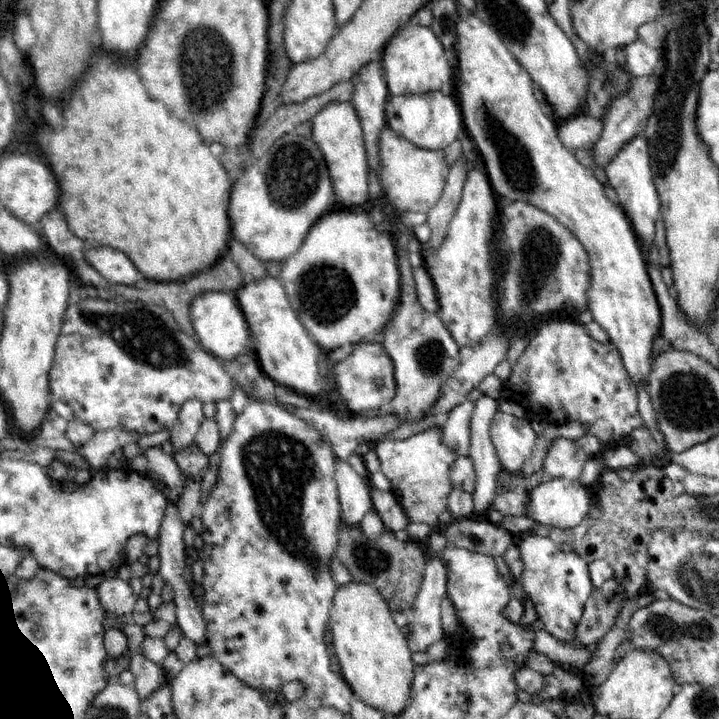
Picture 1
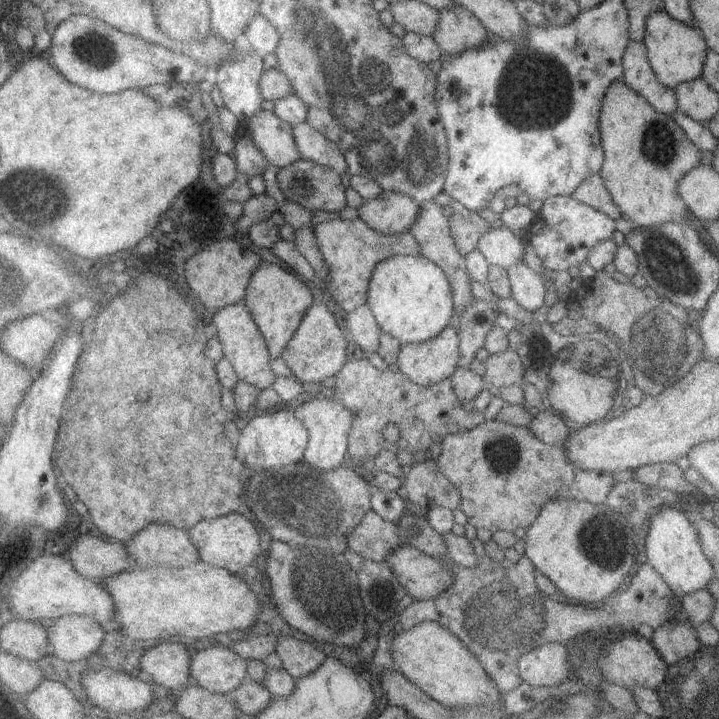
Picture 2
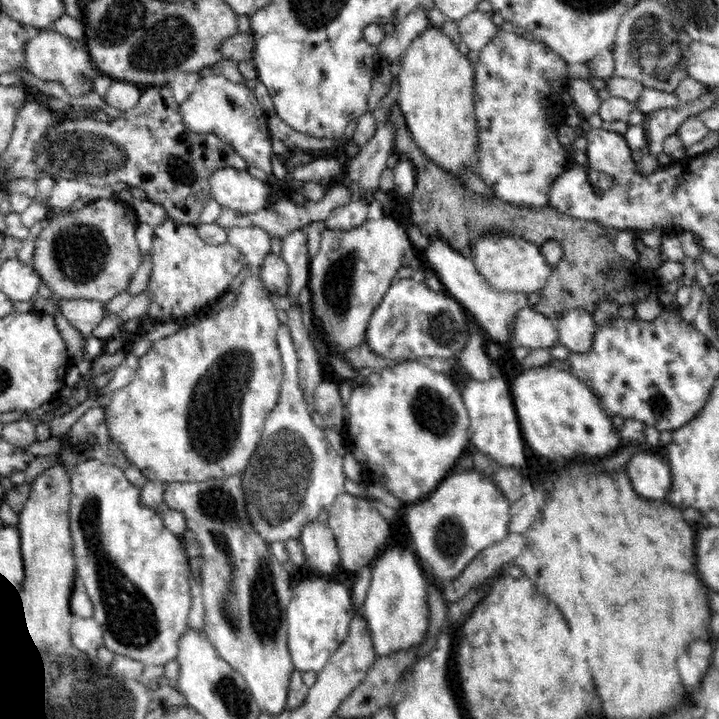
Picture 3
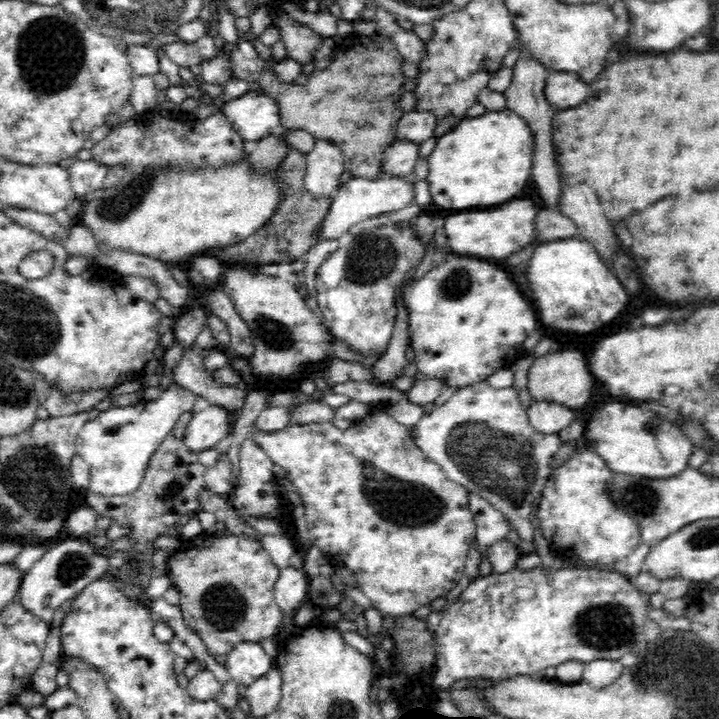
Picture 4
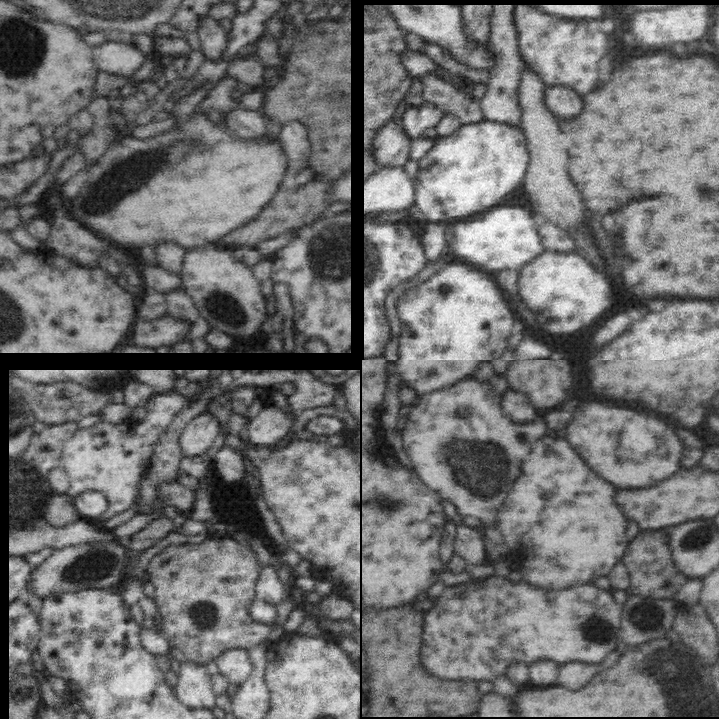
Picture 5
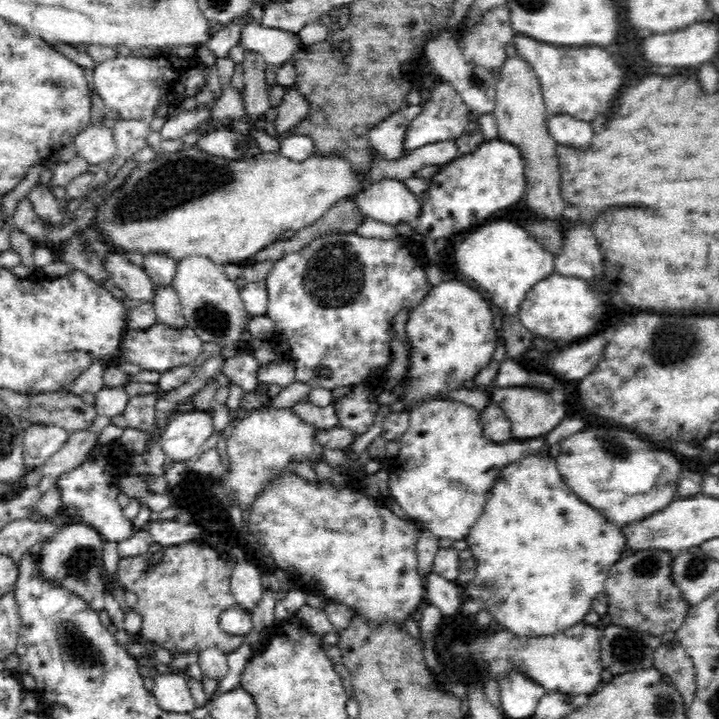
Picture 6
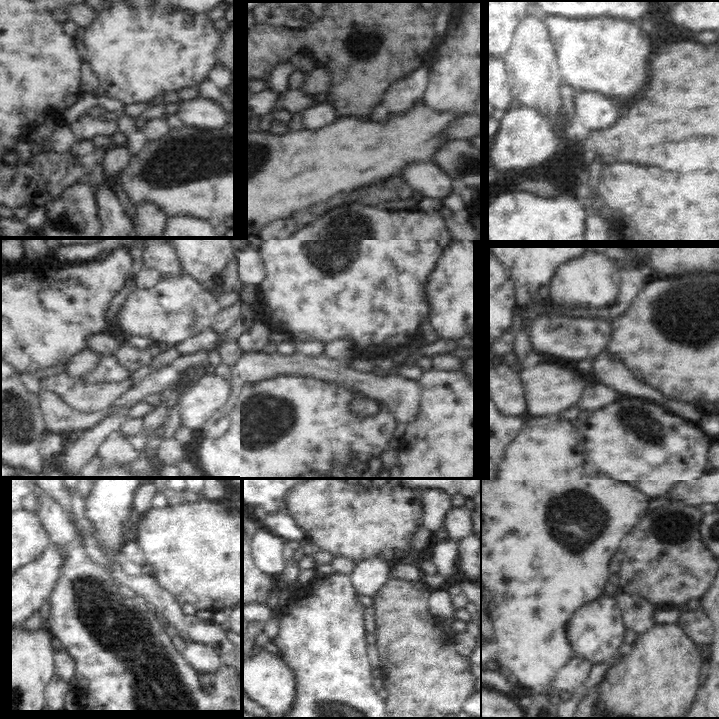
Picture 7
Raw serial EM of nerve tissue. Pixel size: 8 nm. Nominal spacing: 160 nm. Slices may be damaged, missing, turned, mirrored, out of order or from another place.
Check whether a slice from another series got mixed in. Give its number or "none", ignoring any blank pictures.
2

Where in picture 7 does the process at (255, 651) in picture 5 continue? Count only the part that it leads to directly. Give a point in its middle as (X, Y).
(266, 678)

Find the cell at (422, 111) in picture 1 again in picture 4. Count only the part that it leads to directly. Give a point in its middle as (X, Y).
(549, 418)

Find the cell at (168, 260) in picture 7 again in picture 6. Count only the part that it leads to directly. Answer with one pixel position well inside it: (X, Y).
(167, 308)

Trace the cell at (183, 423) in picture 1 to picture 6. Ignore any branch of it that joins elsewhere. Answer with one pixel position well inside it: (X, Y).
(444, 119)

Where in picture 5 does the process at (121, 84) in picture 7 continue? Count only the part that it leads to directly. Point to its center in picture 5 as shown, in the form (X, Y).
(118, 59)

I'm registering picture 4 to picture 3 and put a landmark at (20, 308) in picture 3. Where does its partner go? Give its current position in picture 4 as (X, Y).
(270, 678)

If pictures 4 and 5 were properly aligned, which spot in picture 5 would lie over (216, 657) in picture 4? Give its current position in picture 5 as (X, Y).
(198, 672)

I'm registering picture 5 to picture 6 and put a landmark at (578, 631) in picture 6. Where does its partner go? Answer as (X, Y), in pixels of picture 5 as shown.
(595, 599)

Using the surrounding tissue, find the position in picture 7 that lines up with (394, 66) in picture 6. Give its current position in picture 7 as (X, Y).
(406, 43)

